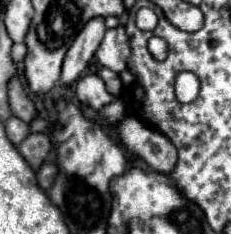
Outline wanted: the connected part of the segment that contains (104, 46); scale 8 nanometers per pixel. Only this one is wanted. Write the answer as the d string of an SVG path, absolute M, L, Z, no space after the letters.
M117 25L115 29L109 29L105 33L95 57L103 67L109 67L117 73L127 71L129 57L131 57L131 41L123 25Z

